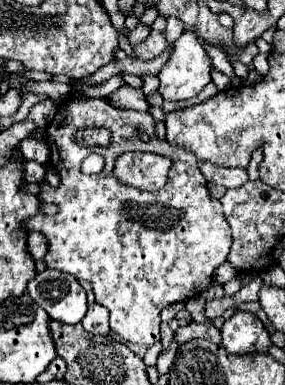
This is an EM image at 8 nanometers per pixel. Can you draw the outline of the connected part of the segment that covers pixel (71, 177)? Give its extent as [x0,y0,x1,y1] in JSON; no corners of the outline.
[25,92,231,346]

